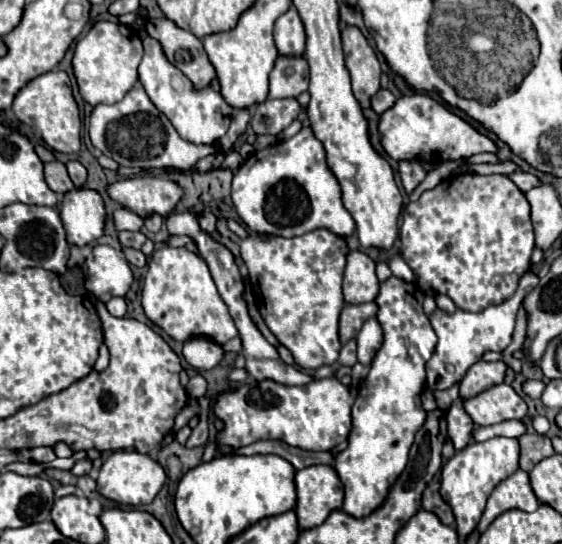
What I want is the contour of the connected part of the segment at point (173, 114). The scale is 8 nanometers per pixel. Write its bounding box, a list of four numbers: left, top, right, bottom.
[139,36,233,144]

